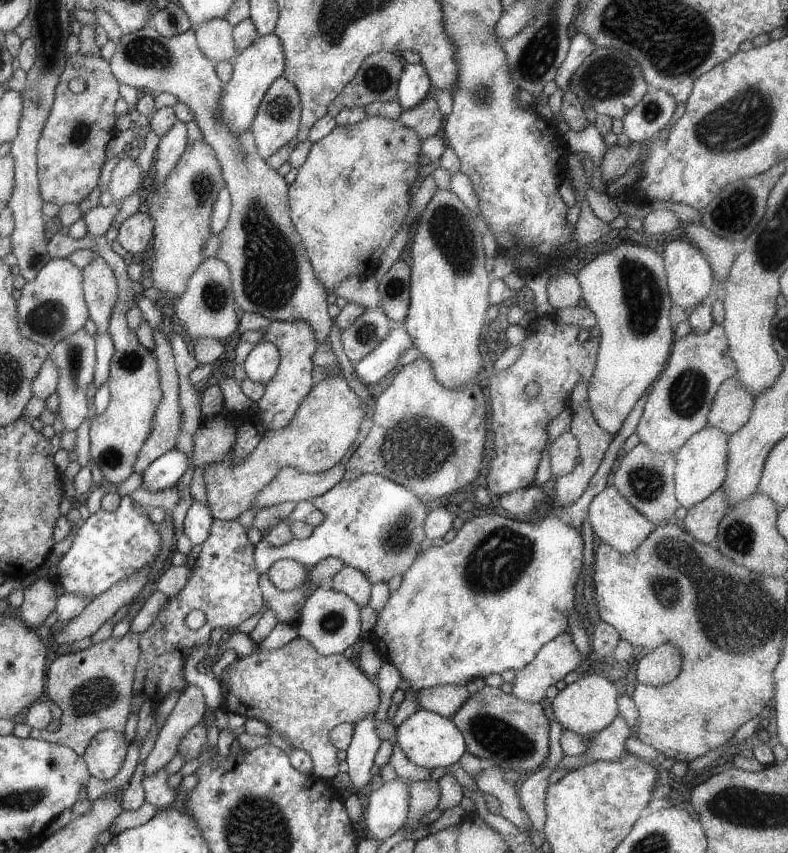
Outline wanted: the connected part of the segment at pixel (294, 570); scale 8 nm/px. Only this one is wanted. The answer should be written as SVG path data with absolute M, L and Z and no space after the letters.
M279 559L266 570L270 583L280 591L290 591L307 580L308 568L291 559Z

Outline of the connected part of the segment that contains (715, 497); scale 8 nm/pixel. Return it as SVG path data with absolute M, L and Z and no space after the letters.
M723 487L716 488L707 498L686 510L683 526L695 540L714 544L719 521L727 511L728 500L724 497Z

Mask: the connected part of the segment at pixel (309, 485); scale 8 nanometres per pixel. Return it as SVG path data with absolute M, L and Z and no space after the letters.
M343 458L328 471L320 473L300 473L293 467L280 468L271 482L257 492L250 508L264 509L285 501L312 500L342 479L345 463L346 458Z

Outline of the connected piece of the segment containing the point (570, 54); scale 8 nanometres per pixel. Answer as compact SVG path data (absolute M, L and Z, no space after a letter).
M581 31L572 32L566 57L559 65L554 76L556 87L561 88L563 91L567 90L571 75L575 72L575 69L583 62L583 59L595 49L587 34Z

